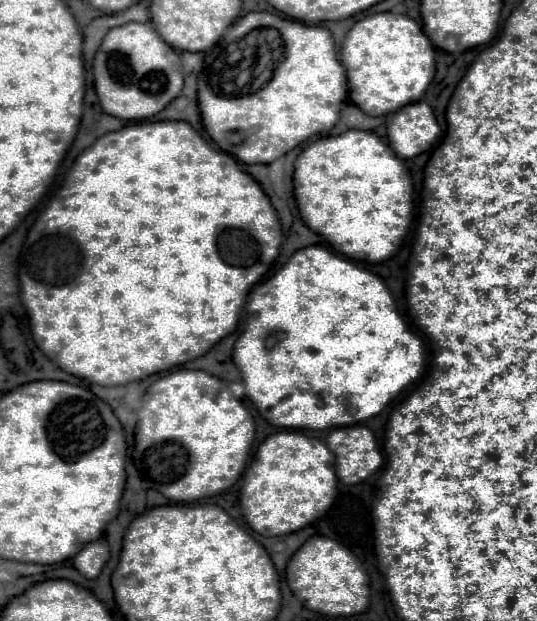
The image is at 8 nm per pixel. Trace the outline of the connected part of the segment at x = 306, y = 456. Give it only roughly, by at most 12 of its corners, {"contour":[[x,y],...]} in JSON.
{"contour":[[297,430],[271,434],[239,504],[263,536],[321,518],[335,456]]}

